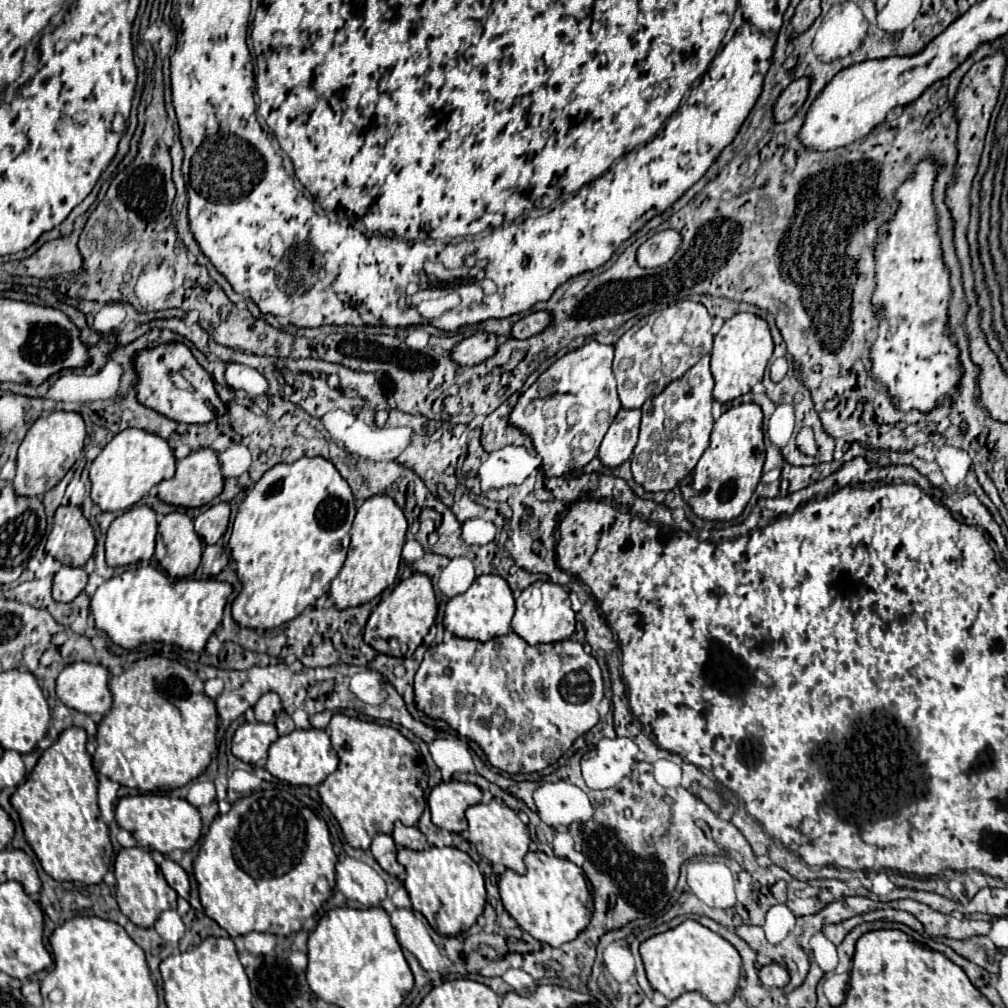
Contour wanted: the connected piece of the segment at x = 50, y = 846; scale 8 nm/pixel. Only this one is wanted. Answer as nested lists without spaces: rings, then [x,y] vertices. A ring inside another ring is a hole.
[[[65,729],[59,739],[43,751],[31,775],[17,787],[11,805],[19,813],[25,839],[47,875],[55,881],[97,885],[109,871],[109,827],[103,823],[97,807],[97,775],[85,743],[85,729]]]

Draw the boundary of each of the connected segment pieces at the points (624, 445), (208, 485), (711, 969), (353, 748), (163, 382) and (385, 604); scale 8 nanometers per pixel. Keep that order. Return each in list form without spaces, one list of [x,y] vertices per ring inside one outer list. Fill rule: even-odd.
[[[621,409],[615,417],[615,421],[611,423],[601,447],[599,447],[599,459],[605,467],[615,469],[619,465],[623,465],[637,443],[637,435],[639,435],[639,423],[641,423],[641,411],[633,409]]]
[[[199,449],[177,461],[177,473],[171,479],[159,483],[159,499],[175,507],[201,507],[207,505],[223,491],[223,475],[213,449]]]
[[[691,919],[683,921],[675,929],[647,939],[641,945],[641,957],[651,987],[663,993],[669,1001],[681,997],[687,991],[699,991],[711,1003],[719,1005],[729,1003],[739,989],[741,957],[737,949],[721,935]]]
[[[335,713],[329,723],[329,737],[333,749],[339,755],[339,767],[331,773],[319,787],[321,801],[335,815],[347,843],[353,849],[369,849],[371,839],[377,833],[393,833],[393,823],[401,821],[403,825],[417,825],[423,809],[425,809],[425,791],[427,791],[427,765],[419,753],[419,749],[405,739],[397,729],[377,725],[371,721],[361,721],[355,717],[345,717]]]
[[[169,343],[169,345],[159,345],[153,349],[145,349],[137,357],[137,373],[139,373],[139,383],[137,383],[137,399],[145,405],[151,407],[163,415],[167,415],[173,421],[179,423],[209,423],[217,415],[225,413],[225,403],[221,403],[213,377],[195,361],[191,355],[189,347],[183,343]],[[171,375],[181,375],[189,381],[193,389],[177,389],[171,381]]]
[[[413,573],[409,579],[399,581],[397,587],[373,609],[365,627],[365,643],[385,655],[409,657],[423,643],[423,637],[429,633],[435,615],[437,615],[437,599],[433,593],[431,579],[423,573]],[[401,643],[407,643],[409,647],[405,655],[401,653]]]

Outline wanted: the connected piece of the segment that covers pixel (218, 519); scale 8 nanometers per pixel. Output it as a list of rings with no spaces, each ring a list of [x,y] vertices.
[[[217,503],[195,519],[195,531],[205,545],[217,543],[229,525],[229,503]]]

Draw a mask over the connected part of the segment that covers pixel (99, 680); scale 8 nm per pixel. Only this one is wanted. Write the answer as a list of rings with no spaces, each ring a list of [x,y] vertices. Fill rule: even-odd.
[[[71,663],[57,677],[57,697],[75,711],[107,715],[111,707],[107,681],[109,673],[103,665]]]

